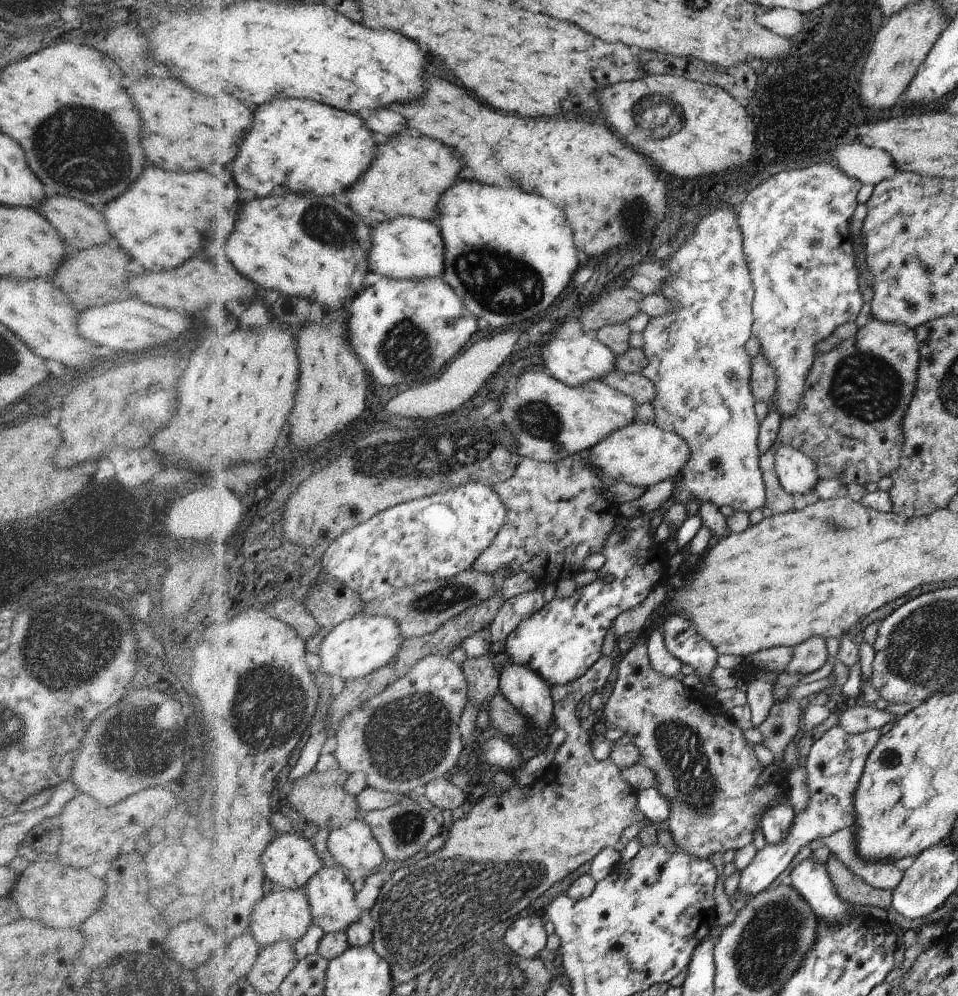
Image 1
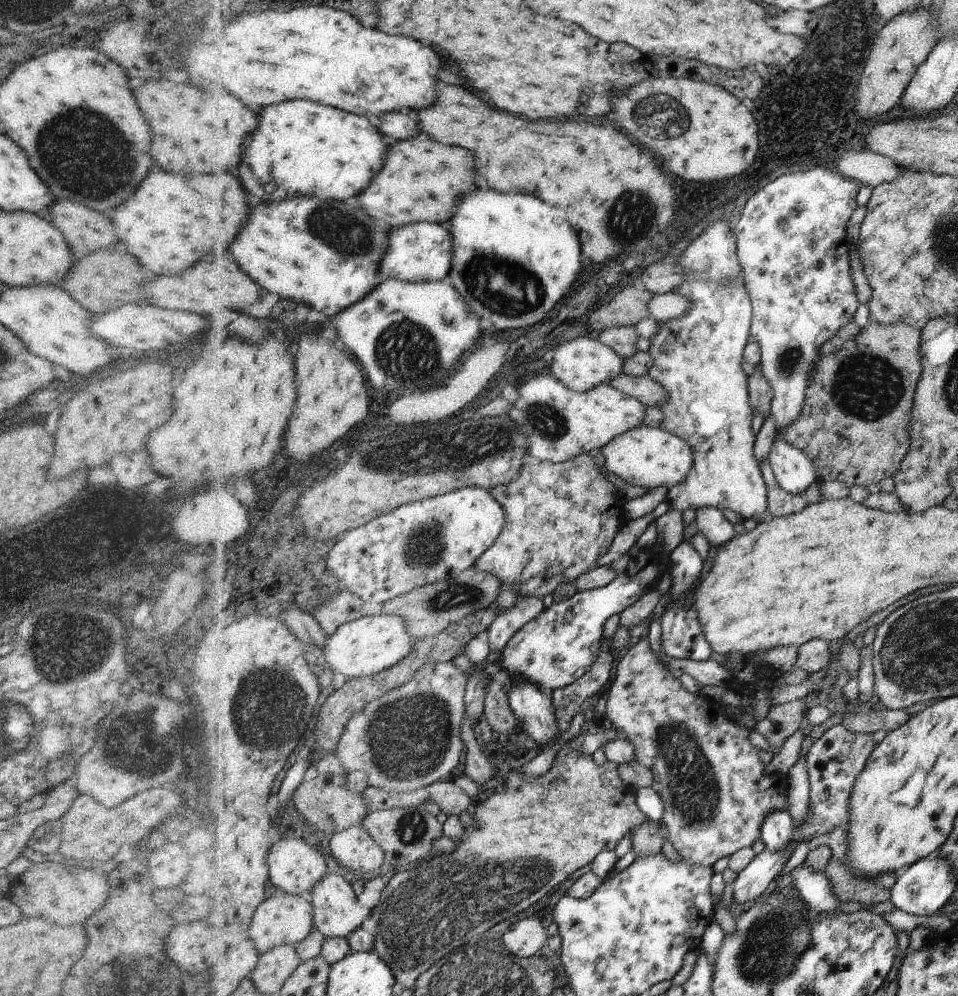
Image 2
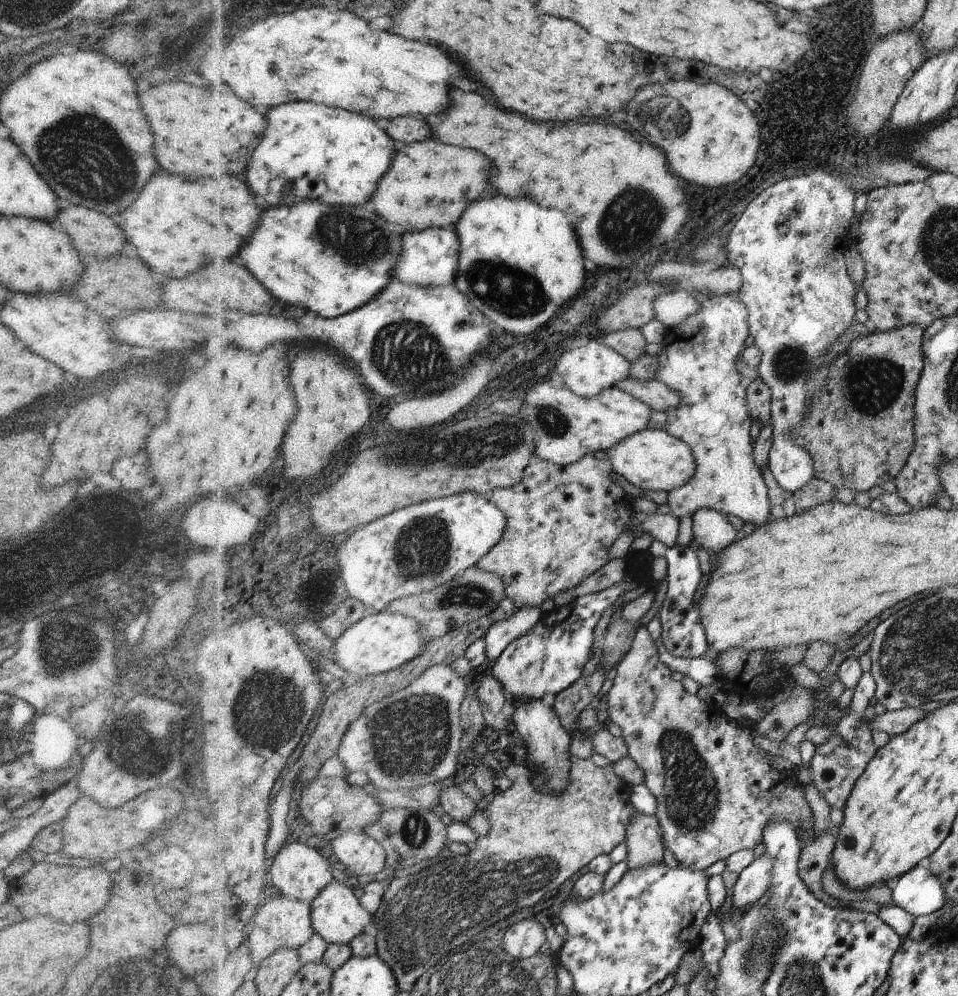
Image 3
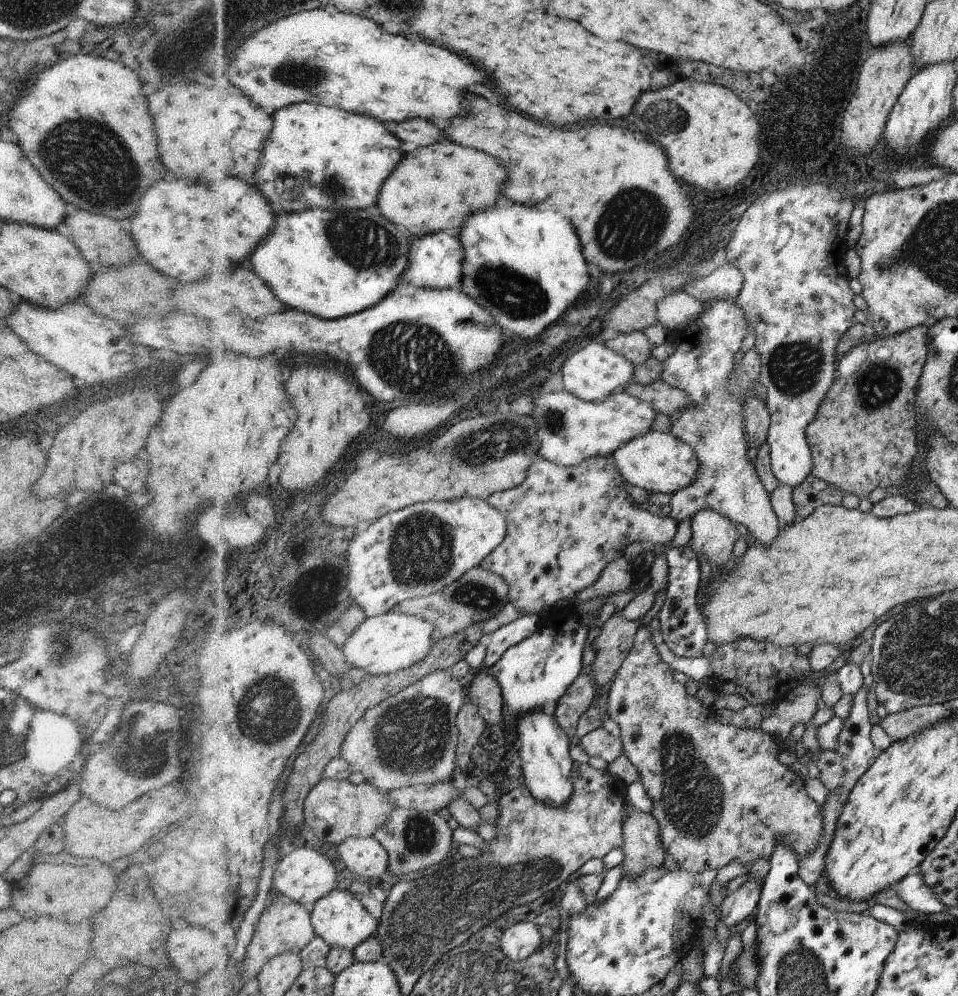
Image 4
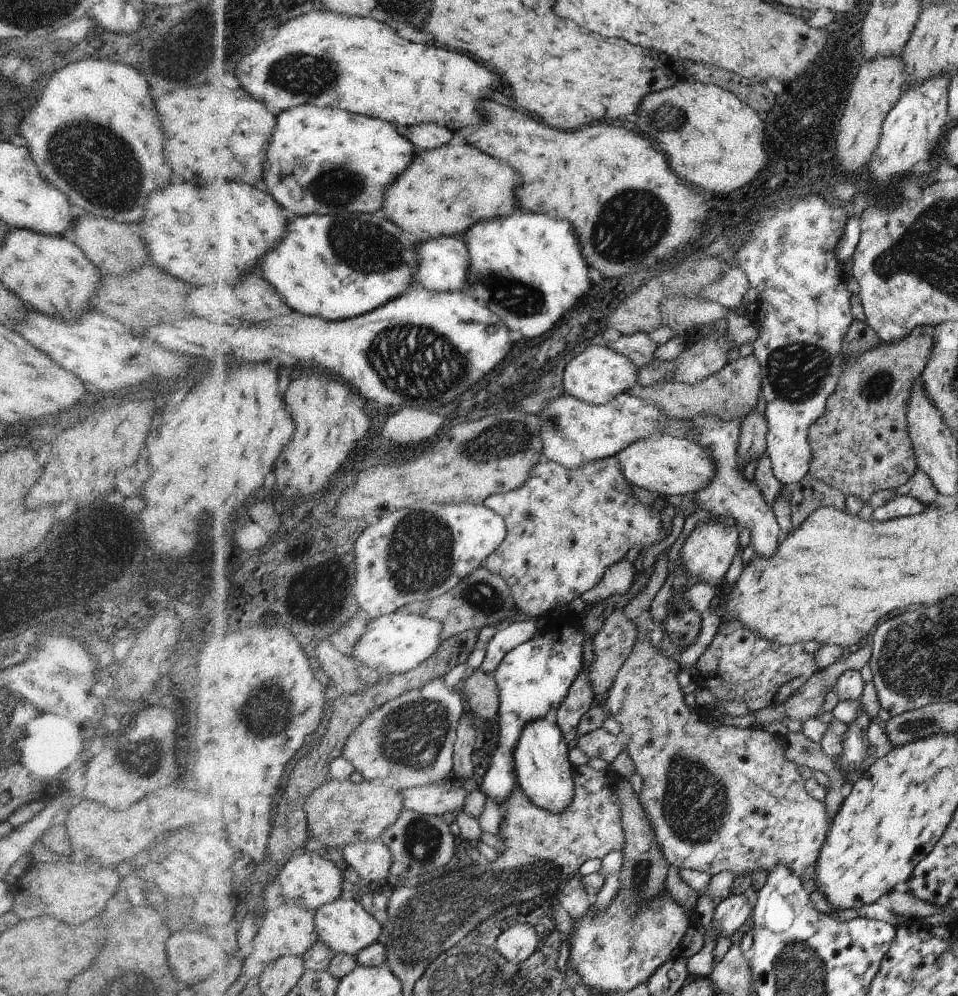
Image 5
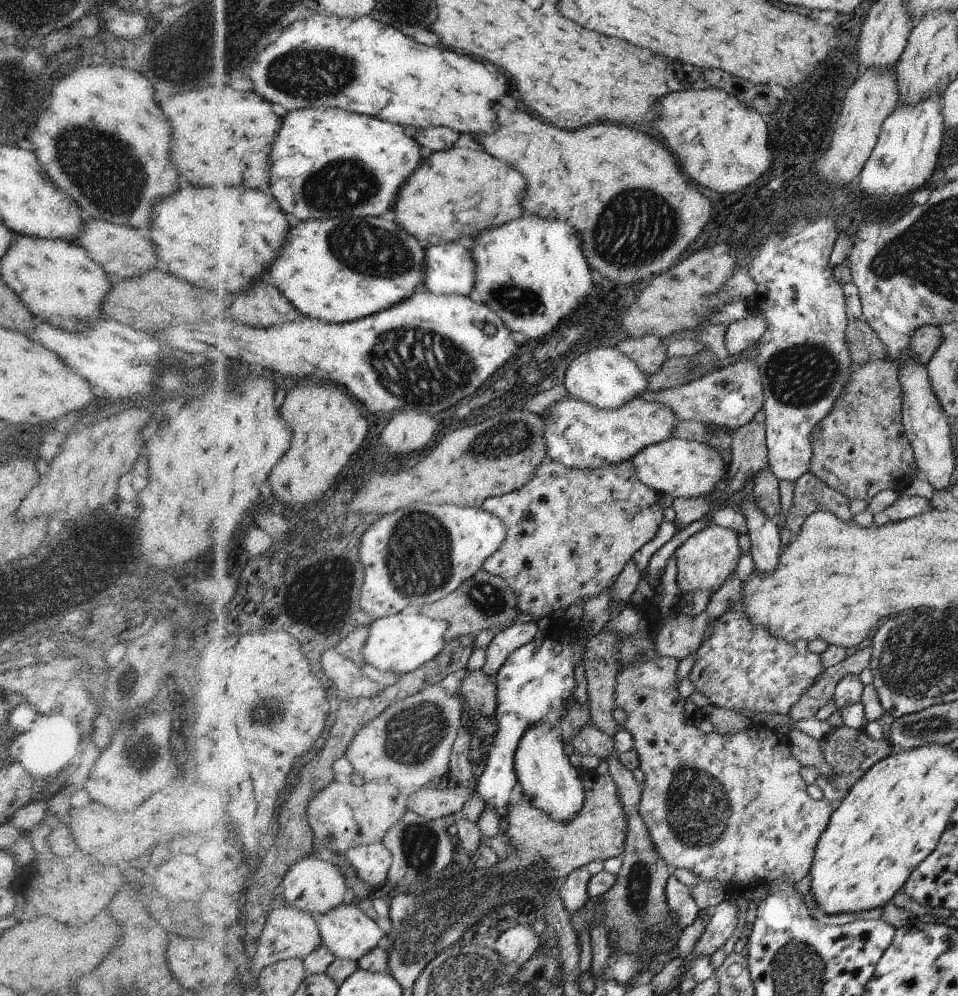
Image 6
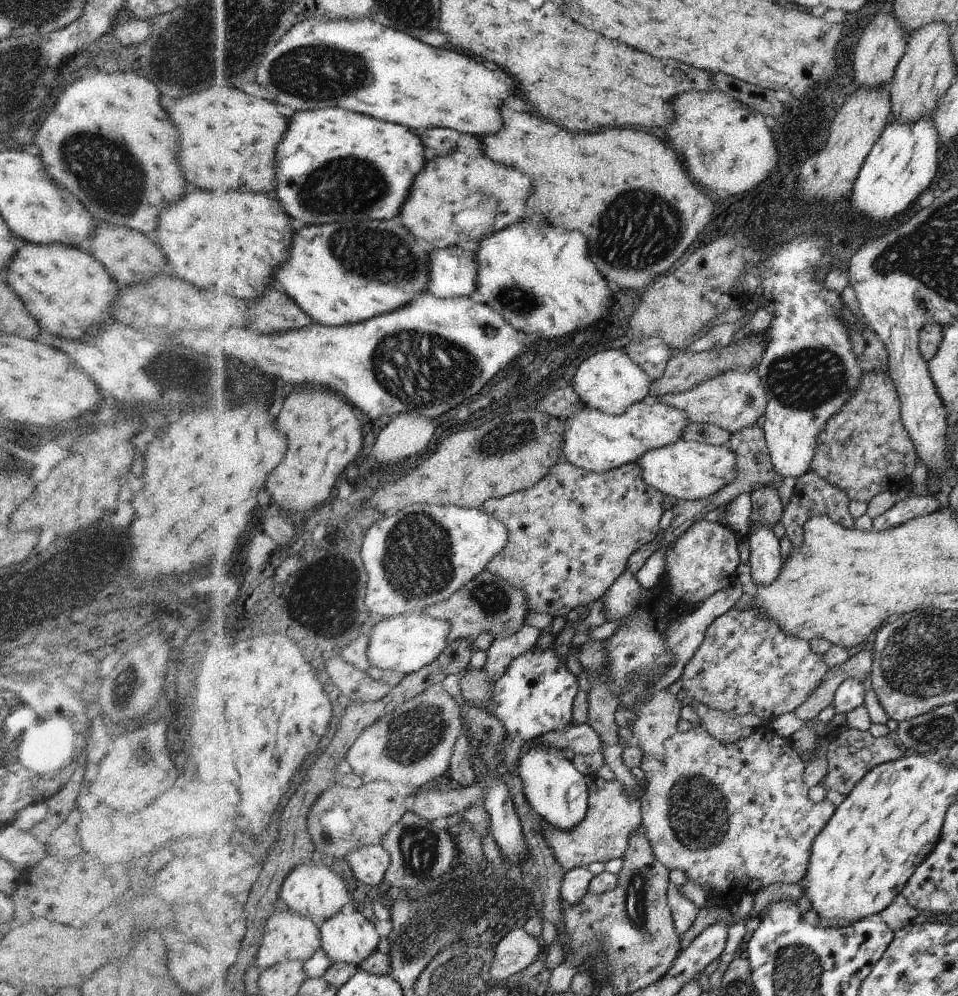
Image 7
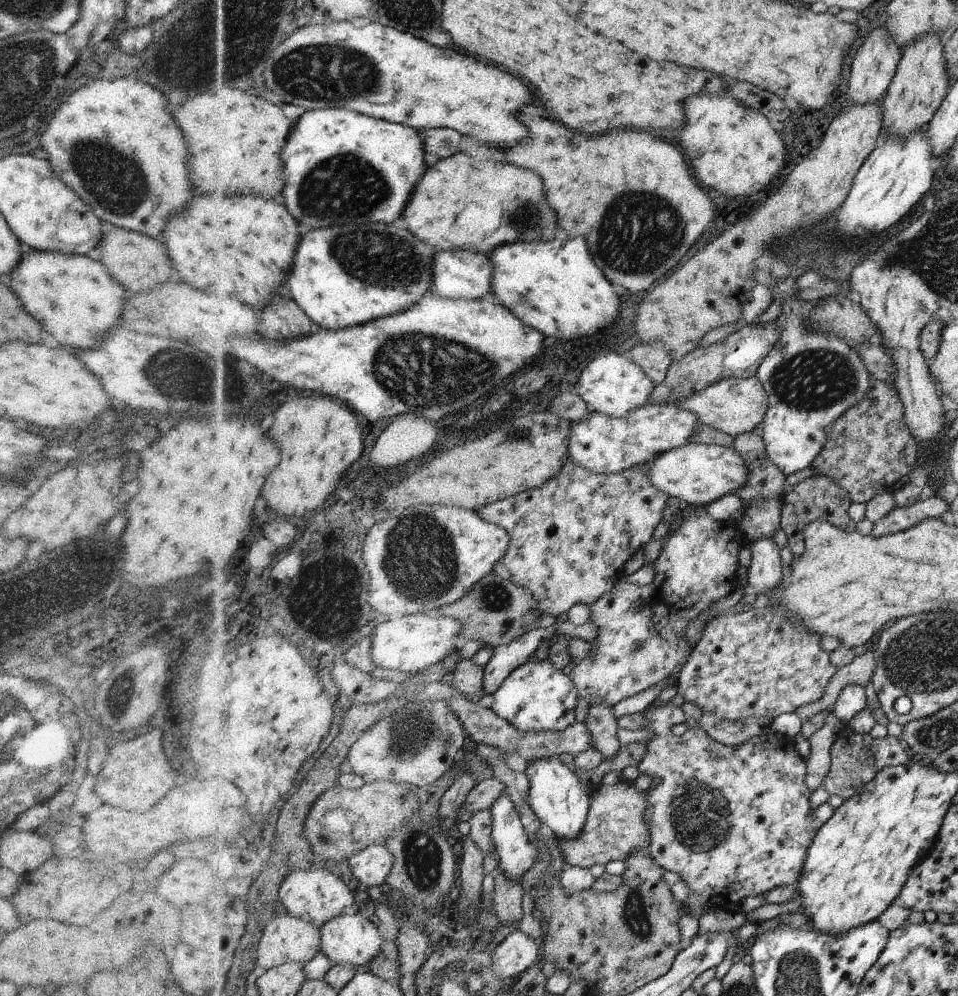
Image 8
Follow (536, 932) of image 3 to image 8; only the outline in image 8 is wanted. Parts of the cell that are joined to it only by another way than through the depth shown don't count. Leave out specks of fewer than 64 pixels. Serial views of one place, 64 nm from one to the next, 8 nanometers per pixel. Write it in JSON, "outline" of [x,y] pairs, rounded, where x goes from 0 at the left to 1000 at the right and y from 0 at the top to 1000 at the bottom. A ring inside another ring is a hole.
{"outline":[[[545,935],[529,939],[516,955],[516,970],[522,982],[534,982],[563,967],[563,944]]]}

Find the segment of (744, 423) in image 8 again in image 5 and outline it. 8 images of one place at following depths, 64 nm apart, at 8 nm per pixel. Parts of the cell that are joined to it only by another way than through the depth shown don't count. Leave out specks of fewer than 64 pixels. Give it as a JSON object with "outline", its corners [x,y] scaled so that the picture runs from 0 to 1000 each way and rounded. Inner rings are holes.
{"outline":[[[786,355],[759,364],[756,370],[741,376],[731,386],[714,386],[697,384],[691,388],[671,389],[666,386],[656,396],[668,401],[683,404],[695,414],[695,418],[708,422],[720,422],[727,418],[745,418],[752,422],[776,422],[783,414],[787,414],[795,394],[793,364]]]}

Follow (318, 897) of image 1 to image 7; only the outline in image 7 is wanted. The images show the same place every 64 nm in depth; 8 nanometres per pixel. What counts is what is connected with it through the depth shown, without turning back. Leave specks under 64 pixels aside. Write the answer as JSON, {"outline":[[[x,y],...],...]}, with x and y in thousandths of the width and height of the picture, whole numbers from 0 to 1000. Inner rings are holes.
{"outline":[[[355,916],[334,928],[337,951],[351,967],[377,969],[395,956],[400,941],[392,926],[386,926],[378,916]]]}

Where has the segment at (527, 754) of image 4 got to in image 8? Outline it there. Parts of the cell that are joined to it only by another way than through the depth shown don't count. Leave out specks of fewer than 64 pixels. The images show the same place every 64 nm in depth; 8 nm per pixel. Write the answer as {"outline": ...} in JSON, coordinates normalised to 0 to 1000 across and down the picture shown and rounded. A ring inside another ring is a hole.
{"outline":[[[572,760],[552,765],[548,777],[553,783],[551,806],[568,831],[574,834],[582,845],[585,842],[599,843],[605,840],[608,832],[611,831],[612,817],[615,817],[616,803],[613,791],[610,791],[611,786],[603,781],[599,771],[593,771],[593,767]]]}

